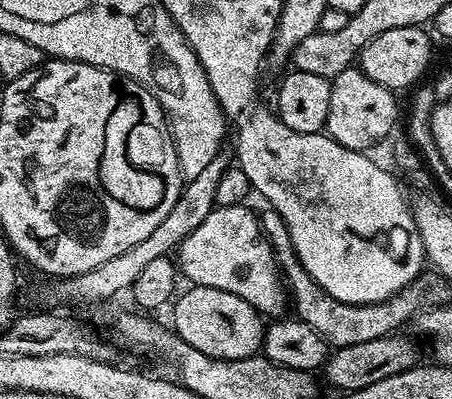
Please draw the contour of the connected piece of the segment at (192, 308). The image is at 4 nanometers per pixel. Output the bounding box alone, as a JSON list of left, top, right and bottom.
[173,286,264,360]

